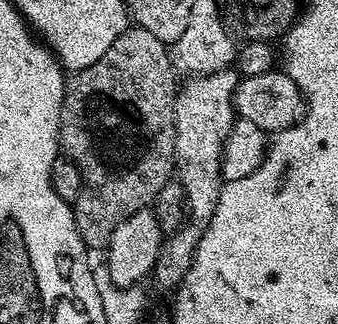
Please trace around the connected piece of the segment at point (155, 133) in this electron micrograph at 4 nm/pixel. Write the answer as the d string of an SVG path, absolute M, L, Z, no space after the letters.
M136 25L130 26L129 30L123 32L119 41L115 41L115 45L111 45L111 49L107 49L107 53L103 53L103 57L99 57L99 61L95 61L95 65L87 65L87 69L72 72L66 78L65 96L61 102L59 147L64 158L71 160L83 177L81 192L76 203L72 204L72 209L81 240L84 241L86 248L108 248L112 234L115 233L115 229L119 227L120 223L136 214L137 211L148 208L157 198L159 189L163 189L163 185L174 178L177 150L175 149L175 113L173 112L175 86L173 87L173 79L175 80L175 68L170 48L163 41L159 41L159 37L155 37L155 33L147 33L147 29Z

